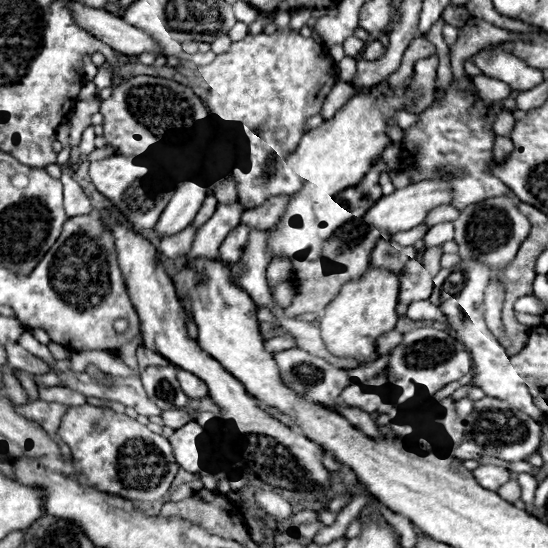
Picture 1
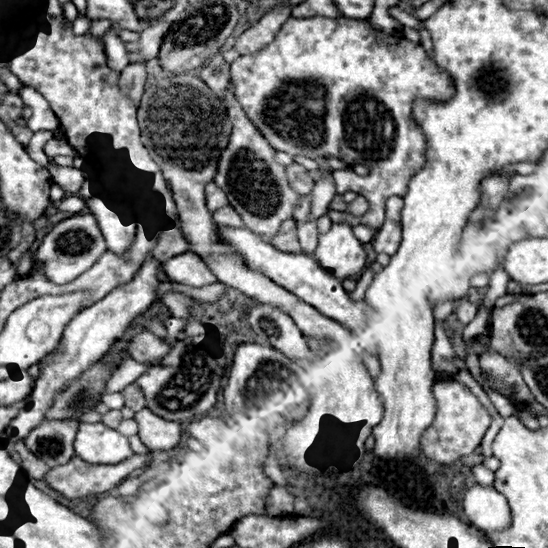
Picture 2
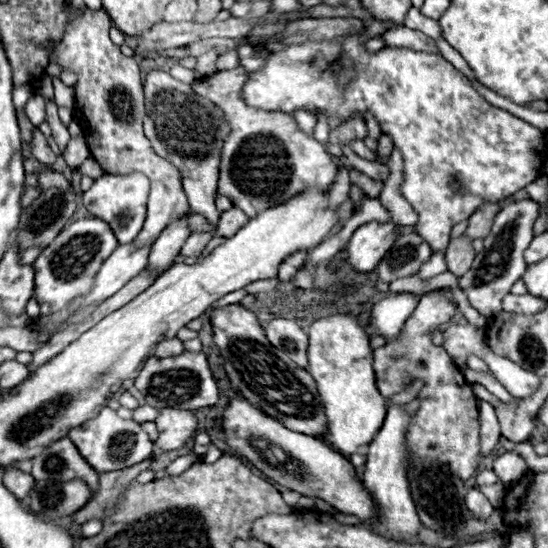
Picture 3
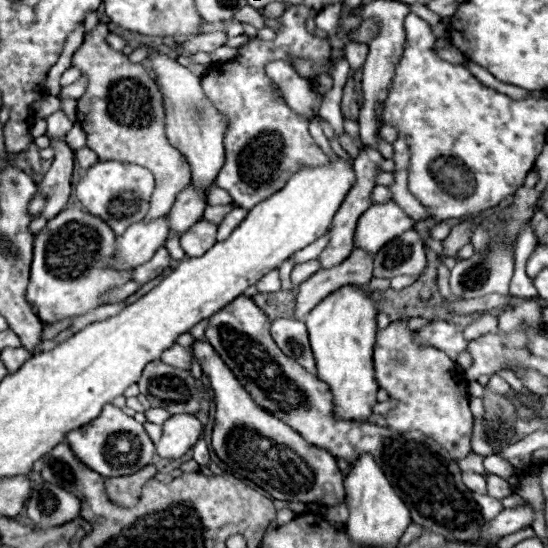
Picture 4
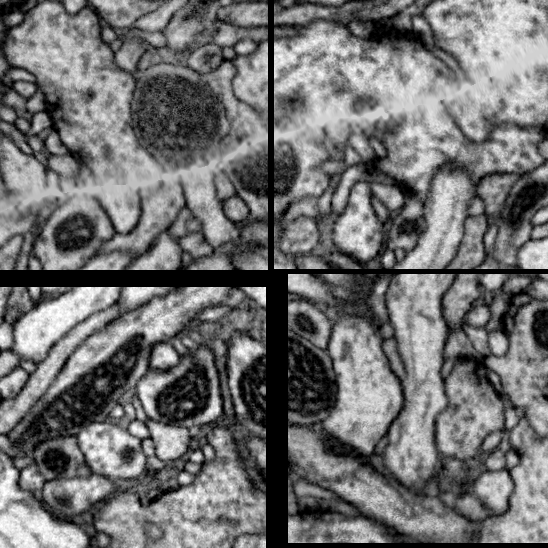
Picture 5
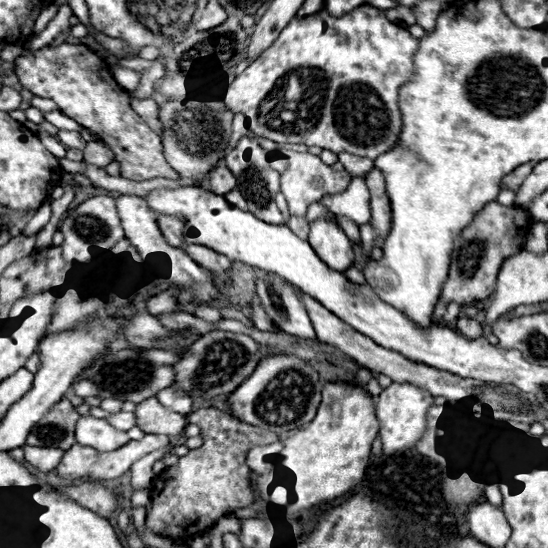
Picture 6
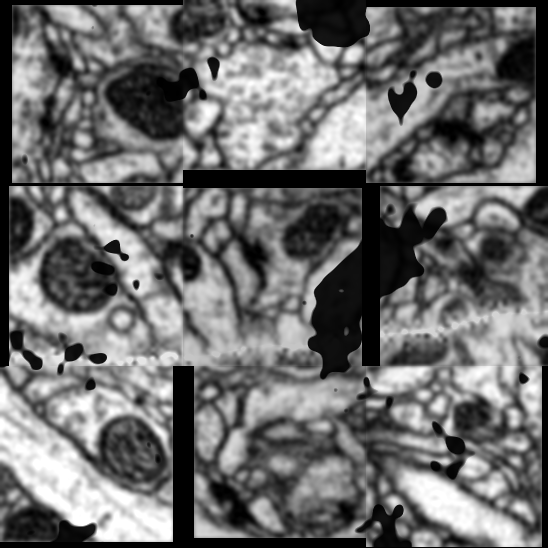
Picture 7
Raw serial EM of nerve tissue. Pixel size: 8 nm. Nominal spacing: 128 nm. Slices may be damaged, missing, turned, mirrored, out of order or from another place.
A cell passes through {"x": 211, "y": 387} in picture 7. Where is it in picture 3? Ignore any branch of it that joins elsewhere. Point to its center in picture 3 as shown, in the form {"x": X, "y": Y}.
{"x": 144, "y": 414}

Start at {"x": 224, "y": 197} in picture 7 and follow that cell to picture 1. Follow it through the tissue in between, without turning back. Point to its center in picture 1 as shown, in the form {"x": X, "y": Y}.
{"x": 210, "y": 237}

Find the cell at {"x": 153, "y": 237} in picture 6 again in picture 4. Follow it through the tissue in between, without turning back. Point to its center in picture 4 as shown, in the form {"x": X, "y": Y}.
{"x": 120, "y": 193}

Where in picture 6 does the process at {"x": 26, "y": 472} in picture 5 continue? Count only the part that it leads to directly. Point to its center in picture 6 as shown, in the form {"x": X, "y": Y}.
{"x": 45, "y": 459}

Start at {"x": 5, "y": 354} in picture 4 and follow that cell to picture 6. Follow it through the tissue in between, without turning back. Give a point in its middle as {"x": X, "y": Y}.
{"x": 10, "y": 392}

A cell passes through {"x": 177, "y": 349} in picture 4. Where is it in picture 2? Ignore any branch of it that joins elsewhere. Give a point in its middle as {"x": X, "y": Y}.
{"x": 146, "y": 348}

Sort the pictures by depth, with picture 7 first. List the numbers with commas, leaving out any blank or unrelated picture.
7, 1, 4, 3, 5, 2, 6

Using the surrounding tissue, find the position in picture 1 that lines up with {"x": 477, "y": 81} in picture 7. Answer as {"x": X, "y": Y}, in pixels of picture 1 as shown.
{"x": 482, "y": 66}

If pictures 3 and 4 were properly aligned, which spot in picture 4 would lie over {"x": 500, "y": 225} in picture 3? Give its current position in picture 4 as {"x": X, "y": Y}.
{"x": 497, "y": 219}

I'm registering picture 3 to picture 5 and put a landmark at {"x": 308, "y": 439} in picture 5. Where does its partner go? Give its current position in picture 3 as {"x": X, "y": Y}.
{"x": 292, "y": 444}

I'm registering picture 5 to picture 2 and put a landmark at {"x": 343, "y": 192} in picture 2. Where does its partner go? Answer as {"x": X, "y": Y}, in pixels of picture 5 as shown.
{"x": 357, "y": 179}

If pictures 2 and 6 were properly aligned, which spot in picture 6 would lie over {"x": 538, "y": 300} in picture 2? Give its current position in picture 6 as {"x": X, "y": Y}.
{"x": 538, "y": 321}

